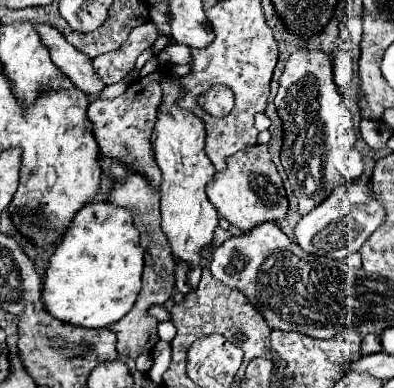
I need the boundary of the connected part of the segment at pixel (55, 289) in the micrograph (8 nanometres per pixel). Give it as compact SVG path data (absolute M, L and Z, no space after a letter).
M99 201L81 207L49 257L43 303L49 315L77 327L107 327L127 315L141 291L143 249L127 209Z

